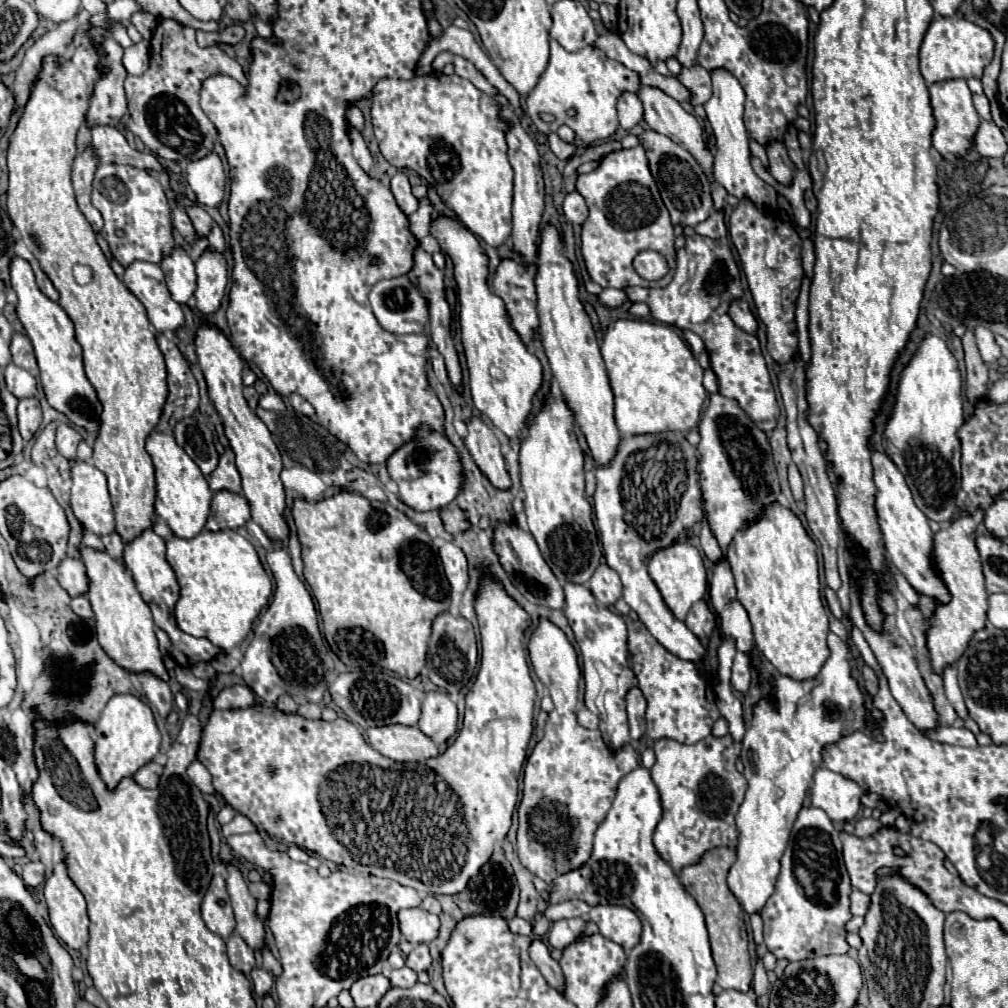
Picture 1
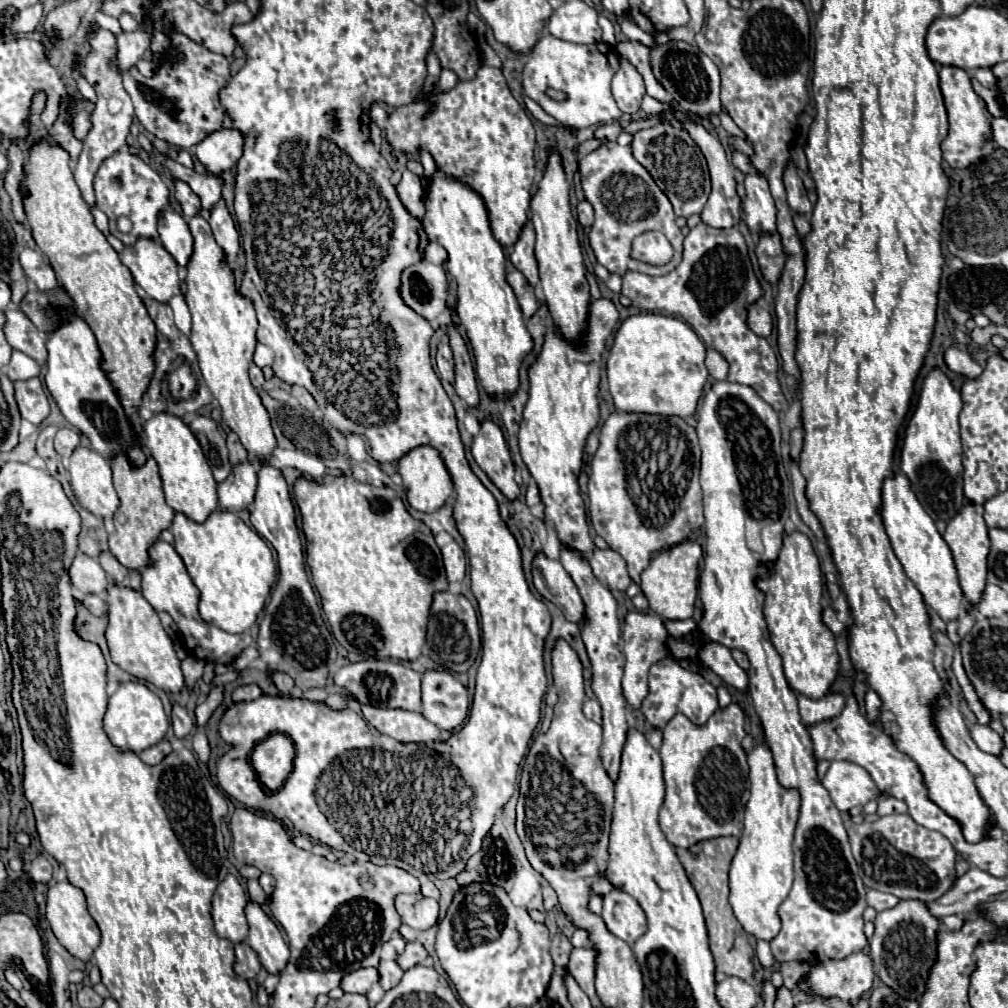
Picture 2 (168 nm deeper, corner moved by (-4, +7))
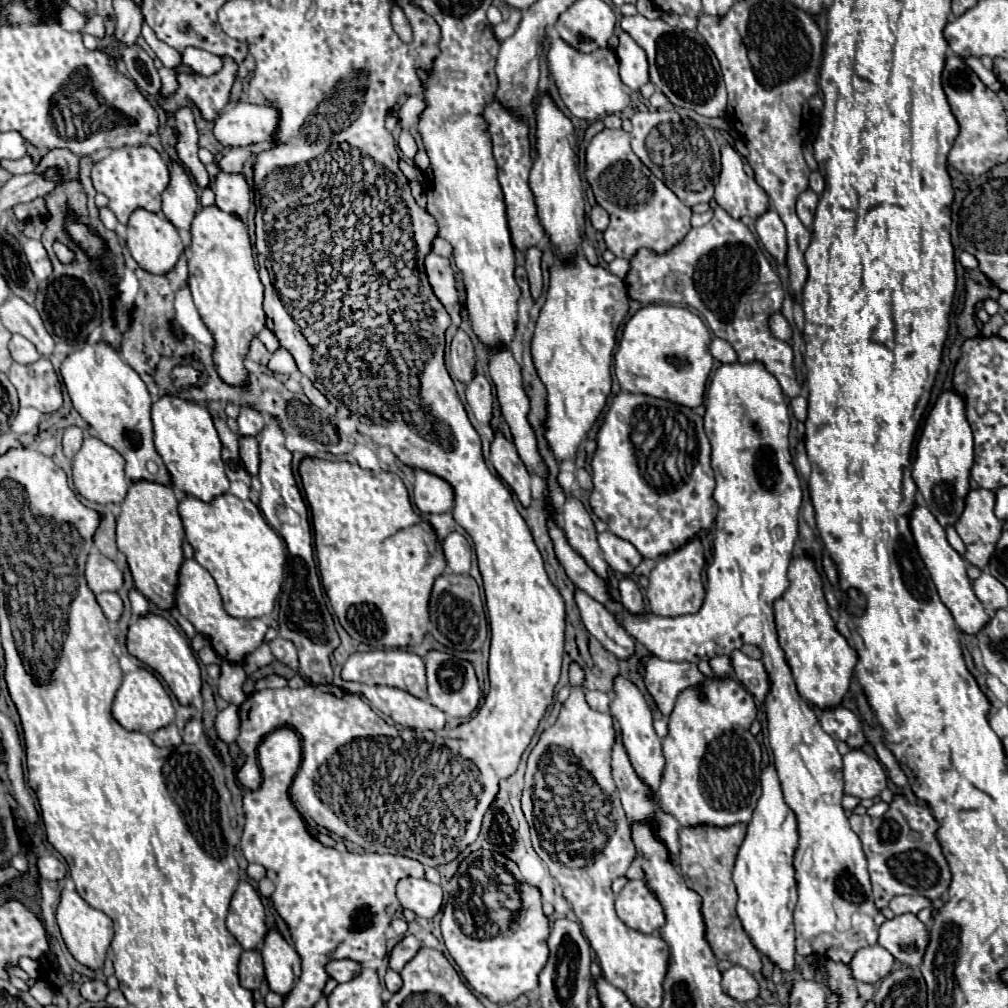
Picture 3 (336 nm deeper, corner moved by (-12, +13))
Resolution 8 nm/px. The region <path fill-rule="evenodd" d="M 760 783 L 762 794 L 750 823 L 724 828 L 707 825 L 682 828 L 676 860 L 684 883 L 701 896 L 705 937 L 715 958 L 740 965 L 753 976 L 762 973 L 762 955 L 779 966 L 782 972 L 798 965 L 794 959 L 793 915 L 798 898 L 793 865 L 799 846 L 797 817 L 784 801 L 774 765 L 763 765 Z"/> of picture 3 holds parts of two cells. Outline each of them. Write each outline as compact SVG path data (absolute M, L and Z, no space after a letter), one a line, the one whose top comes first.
M763 765L760 783L762 794L747 824L746 837L732 869L732 881L738 894L736 913L759 952L779 966L782 972L788 972L798 965L794 959L796 935L793 912L798 891L793 863L799 846L799 830L794 811L784 801L774 765Z
M747 824L714 828L700 825L698 828L682 828L679 832L680 851L677 858L679 874L685 884L697 891L702 899L701 912L705 921L705 937L718 960L730 961L740 965L753 976L761 975L762 953L753 945L751 937L745 932L737 913L738 894L732 881L732 869L739 848L746 837Z

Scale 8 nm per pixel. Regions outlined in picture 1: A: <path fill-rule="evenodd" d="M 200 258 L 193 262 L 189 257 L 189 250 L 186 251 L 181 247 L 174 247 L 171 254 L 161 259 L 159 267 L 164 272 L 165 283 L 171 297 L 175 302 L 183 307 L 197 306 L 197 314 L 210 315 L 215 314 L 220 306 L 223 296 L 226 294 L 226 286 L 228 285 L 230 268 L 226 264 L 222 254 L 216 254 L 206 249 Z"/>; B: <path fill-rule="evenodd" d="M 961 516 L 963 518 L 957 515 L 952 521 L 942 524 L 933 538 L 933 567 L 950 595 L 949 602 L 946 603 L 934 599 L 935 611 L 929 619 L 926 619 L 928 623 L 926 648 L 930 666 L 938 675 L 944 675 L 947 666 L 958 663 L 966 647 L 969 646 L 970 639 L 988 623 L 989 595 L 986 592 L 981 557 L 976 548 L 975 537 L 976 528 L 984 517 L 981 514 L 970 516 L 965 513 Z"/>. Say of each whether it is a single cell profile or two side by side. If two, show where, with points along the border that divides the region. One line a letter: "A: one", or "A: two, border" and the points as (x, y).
A: two, border (194, 262), (196, 287), (193, 292), (192, 303)
B: one

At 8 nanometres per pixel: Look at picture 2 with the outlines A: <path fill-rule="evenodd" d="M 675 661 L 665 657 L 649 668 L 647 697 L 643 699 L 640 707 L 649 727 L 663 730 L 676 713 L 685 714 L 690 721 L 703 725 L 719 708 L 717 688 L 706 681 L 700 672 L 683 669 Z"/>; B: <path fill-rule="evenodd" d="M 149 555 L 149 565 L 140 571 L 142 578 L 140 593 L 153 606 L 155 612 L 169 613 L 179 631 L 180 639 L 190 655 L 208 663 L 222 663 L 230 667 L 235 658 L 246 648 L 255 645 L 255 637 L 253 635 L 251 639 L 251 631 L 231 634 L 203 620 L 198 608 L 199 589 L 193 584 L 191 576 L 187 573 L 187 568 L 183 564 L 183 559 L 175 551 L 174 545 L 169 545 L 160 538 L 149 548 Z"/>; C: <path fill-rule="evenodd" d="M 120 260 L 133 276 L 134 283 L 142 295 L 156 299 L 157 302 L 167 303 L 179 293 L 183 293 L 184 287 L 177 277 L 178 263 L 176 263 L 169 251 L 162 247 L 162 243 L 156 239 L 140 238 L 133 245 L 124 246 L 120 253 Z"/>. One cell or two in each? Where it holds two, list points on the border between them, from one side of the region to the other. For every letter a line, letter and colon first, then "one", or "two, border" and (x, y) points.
A: one
B: one
C: one

